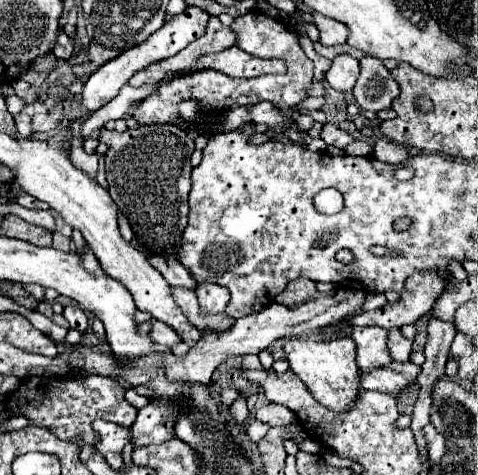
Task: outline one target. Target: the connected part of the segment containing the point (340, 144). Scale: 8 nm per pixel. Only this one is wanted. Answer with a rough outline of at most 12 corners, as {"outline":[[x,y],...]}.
{"outline":[[324,124],[320,138],[326,144],[344,148],[354,140],[334,124]]}

